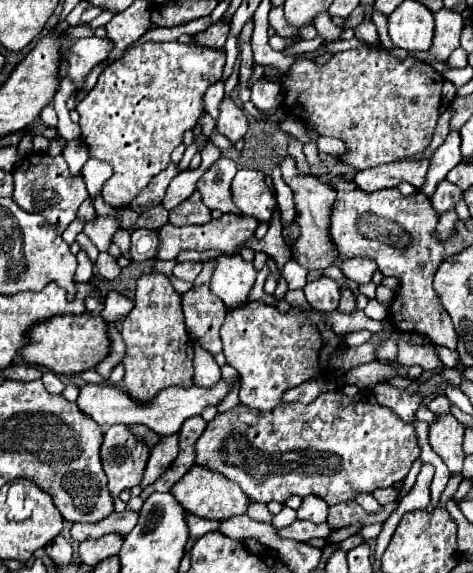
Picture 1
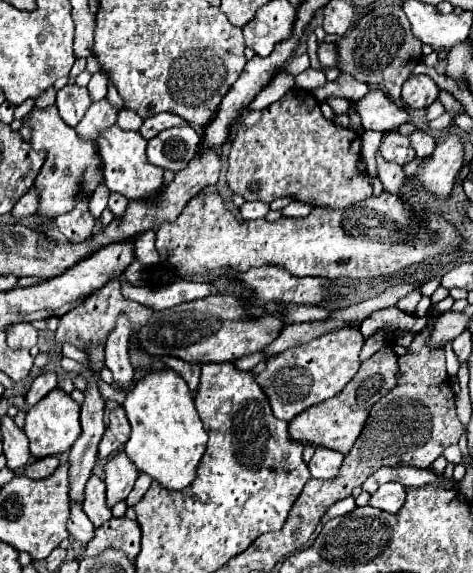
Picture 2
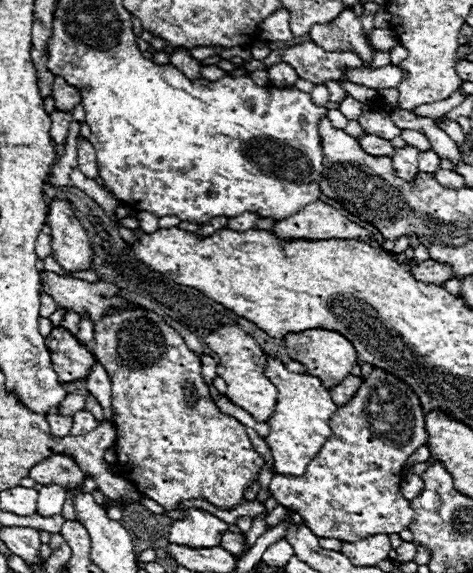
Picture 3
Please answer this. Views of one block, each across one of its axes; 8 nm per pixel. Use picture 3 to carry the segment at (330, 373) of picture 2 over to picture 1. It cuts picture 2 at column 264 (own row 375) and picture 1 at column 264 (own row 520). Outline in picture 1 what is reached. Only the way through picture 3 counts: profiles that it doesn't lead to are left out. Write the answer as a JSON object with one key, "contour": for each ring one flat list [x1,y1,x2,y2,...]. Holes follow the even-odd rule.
{"contour":[[248,302,228,312,222,324,222,346,226,362,238,370,242,378,240,404,252,410,272,410,280,404,282,394,314,376,320,376,330,356,344,346,360,346,370,340,368,330,346,334,342,340,326,326,320,312,304,312,292,308,288,314,264,302],[320,362,320,364,318,364]]}

